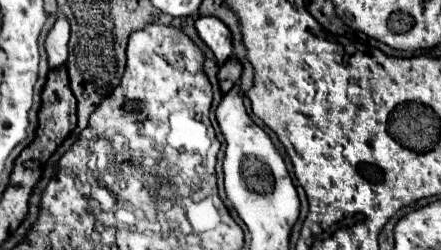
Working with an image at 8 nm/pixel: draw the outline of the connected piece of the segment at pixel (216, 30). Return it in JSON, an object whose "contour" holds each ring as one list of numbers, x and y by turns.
{"contour":[[199,16,195,20,195,28,197,28,201,40,213,50,217,64,223,64,233,52,231,32,227,30,227,26,215,16]]}

